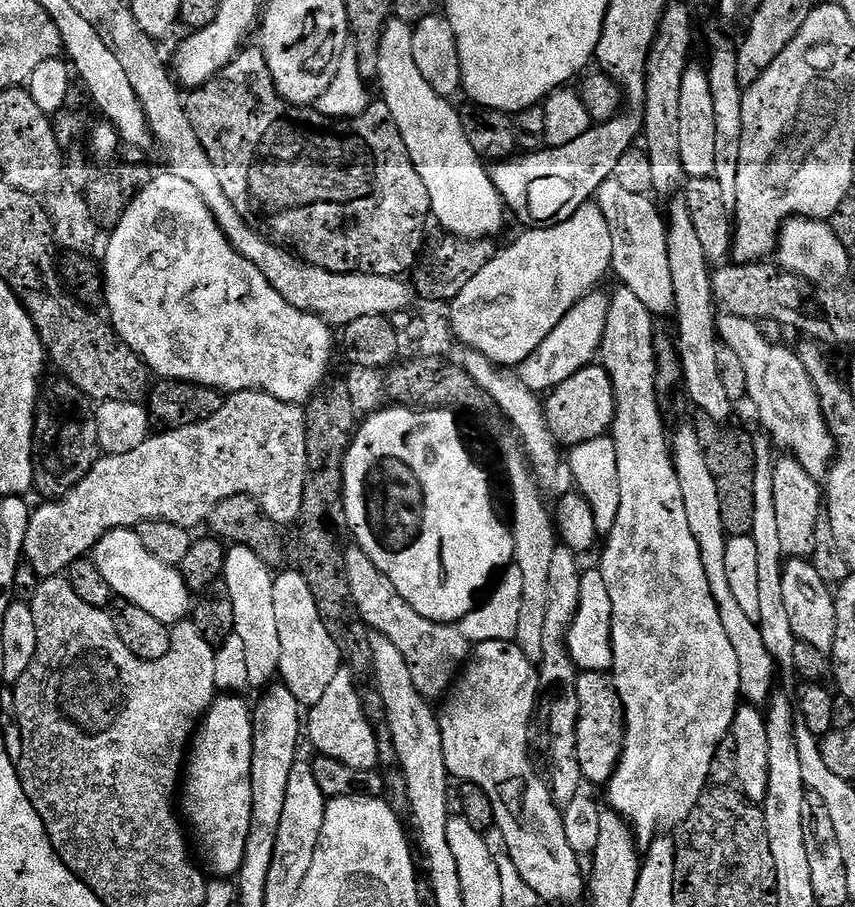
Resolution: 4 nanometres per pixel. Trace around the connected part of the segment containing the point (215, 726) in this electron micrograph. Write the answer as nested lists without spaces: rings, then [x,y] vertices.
[[[220,694],[217,695],[216,699],[212,701],[212,707],[208,709],[208,713],[204,715],[204,719],[200,721],[191,741],[190,741],[190,747],[186,753],[186,775],[183,777],[182,780],[182,800],[184,796],[184,808],[182,804],[182,816],[183,819],[186,821],[187,827],[190,829],[191,835],[194,837],[196,835],[196,840],[198,843],[200,843],[200,852],[202,855],[204,855],[204,860],[206,863],[208,863],[207,871],[212,874],[215,874],[217,877],[220,878],[232,878],[239,873],[240,867],[242,866],[242,862],[246,858],[246,834],[250,834],[250,806],[252,805],[252,791],[250,790],[250,766],[252,765],[252,713],[253,709],[250,707],[250,704],[247,704],[246,701],[244,701],[245,697],[240,694]]]

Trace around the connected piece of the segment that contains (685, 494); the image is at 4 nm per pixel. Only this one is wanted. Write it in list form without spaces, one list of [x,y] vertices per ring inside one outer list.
[[[691,423],[682,425],[677,432],[674,432],[670,447],[672,461],[678,474],[678,486],[682,486],[682,503],[686,505],[686,518],[690,522],[690,531],[694,533],[694,542],[698,542],[698,550],[702,554],[702,567],[706,569],[712,597],[720,607],[726,638],[730,638],[730,646],[734,646],[734,654],[738,654],[740,695],[749,705],[767,705],[774,692],[772,679],[778,676],[778,670],[770,650],[766,650],[766,642],[762,642],[759,623],[751,620],[742,611],[742,606],[738,606],[738,601],[734,599],[734,594],[730,590],[730,582],[726,578],[726,546],[729,533],[724,531],[722,522],[722,498],[718,490],[718,482],[710,466],[706,466],[706,454],[702,450],[702,442]]]

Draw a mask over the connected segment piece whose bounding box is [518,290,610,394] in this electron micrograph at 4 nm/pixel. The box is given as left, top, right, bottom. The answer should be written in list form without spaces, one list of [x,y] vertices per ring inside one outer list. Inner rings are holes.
[[[593,290],[587,296],[583,296],[572,307],[570,314],[566,314],[566,318],[562,318],[562,322],[558,322],[558,326],[550,330],[550,338],[546,338],[546,342],[542,342],[542,346],[538,346],[538,350],[534,350],[534,354],[530,354],[530,358],[526,358],[526,362],[519,365],[518,378],[530,391],[547,394],[562,382],[566,382],[566,378],[589,367],[597,359],[600,344],[603,343],[606,334],[610,299],[607,291],[600,291]]]

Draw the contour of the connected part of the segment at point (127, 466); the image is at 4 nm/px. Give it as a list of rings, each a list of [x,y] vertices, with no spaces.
[[[233,392],[225,399],[222,410],[218,410],[218,414],[214,414],[214,418],[206,418],[206,422],[195,424],[189,428],[174,428],[161,431],[159,434],[161,436],[156,436],[156,434],[149,435],[148,440],[142,442],[142,446],[138,446],[138,450],[130,450],[130,454],[101,455],[100,460],[94,466],[94,470],[90,470],[90,474],[86,474],[86,478],[82,478],[82,482],[78,482],[78,486],[70,489],[61,500],[49,500],[41,503],[41,508],[33,507],[31,509],[28,525],[26,526],[23,559],[30,565],[37,577],[47,578],[67,573],[70,565],[75,560],[87,557],[95,549],[96,543],[107,532],[113,532],[119,528],[135,529],[136,525],[141,524],[143,520],[161,520],[162,522],[170,522],[174,526],[196,530],[199,524],[203,525],[207,521],[209,514],[214,510],[214,506],[218,506],[218,502],[222,502],[231,496],[249,496],[254,498],[258,502],[258,506],[262,506],[264,513],[277,526],[285,526],[284,524],[295,525],[299,521],[300,511],[302,510],[304,483],[308,473],[308,463],[306,462],[306,422],[304,421],[304,408],[301,405],[287,404],[265,392]]]

